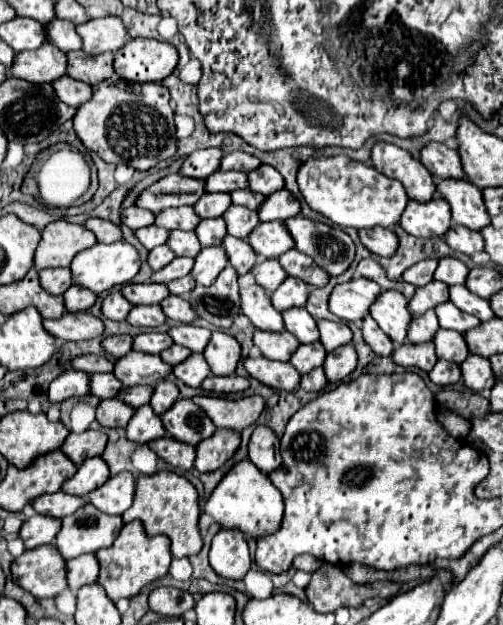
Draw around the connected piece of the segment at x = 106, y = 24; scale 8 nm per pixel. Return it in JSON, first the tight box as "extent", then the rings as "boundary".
{"extent":[77,16,129,56],"boundary":[[[117,16],[93,18],[79,24],[77,34],[83,38],[83,50],[93,56],[103,52],[119,52],[129,42],[127,30]]]}

